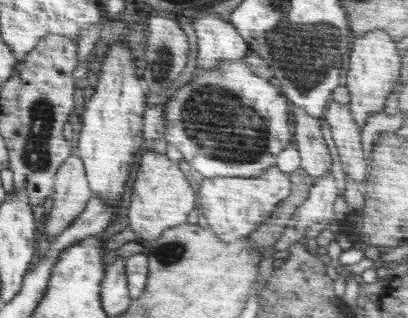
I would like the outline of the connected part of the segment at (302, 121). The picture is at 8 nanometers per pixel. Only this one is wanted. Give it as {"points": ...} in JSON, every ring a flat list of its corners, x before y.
{"points":[[299,107,294,112,295,147,300,155,300,166,307,172,312,182,318,182,318,178,324,178,335,169,335,154,332,145,325,132,323,121,314,118]]}

